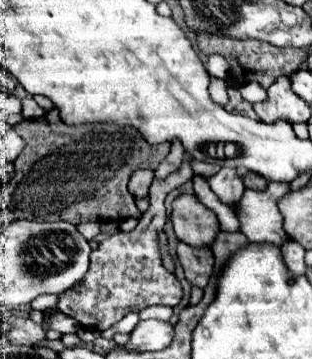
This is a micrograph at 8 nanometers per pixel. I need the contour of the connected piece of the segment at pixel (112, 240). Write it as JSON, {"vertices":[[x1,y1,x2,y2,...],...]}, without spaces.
{"vertices":[[185,153,183,163,177,171,173,171,165,179,155,179,149,189,149,209,139,221,139,225,131,233,113,233,105,237,95,251,91,251,91,267,85,273,85,277,69,291,59,295,57,311,63,311,65,315,77,319,83,327,91,327,97,331,109,329,115,323,119,323,127,313,139,313,141,309,149,305,177,305,183,297,181,283,173,273,169,273,163,263,157,249,157,231,163,229,167,215,165,215,165,197,171,189,181,187,185,181,193,179,191,169,193,157]]}

